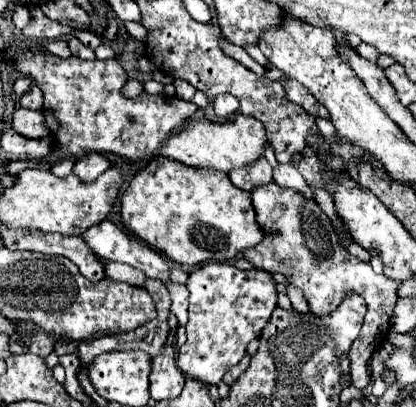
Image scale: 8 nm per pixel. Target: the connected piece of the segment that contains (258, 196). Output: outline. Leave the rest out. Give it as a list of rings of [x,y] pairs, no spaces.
[[[272,182],[272,186],[260,186],[252,192],[252,204],[256,210],[258,226],[264,232],[262,242],[242,252],[242,256],[256,268],[264,268],[272,274],[284,274],[296,288],[300,288],[308,300],[310,314],[324,318],[336,310],[346,292],[361,295],[367,305],[367,313],[360,336],[350,346],[350,376],[352,386],[366,388],[372,384],[368,362],[378,346],[384,342],[390,330],[392,310],[396,306],[396,290],[400,282],[392,282],[382,274],[374,274],[372,266],[352,256],[340,242],[328,216],[316,202],[304,202],[294,190],[284,190]]]

